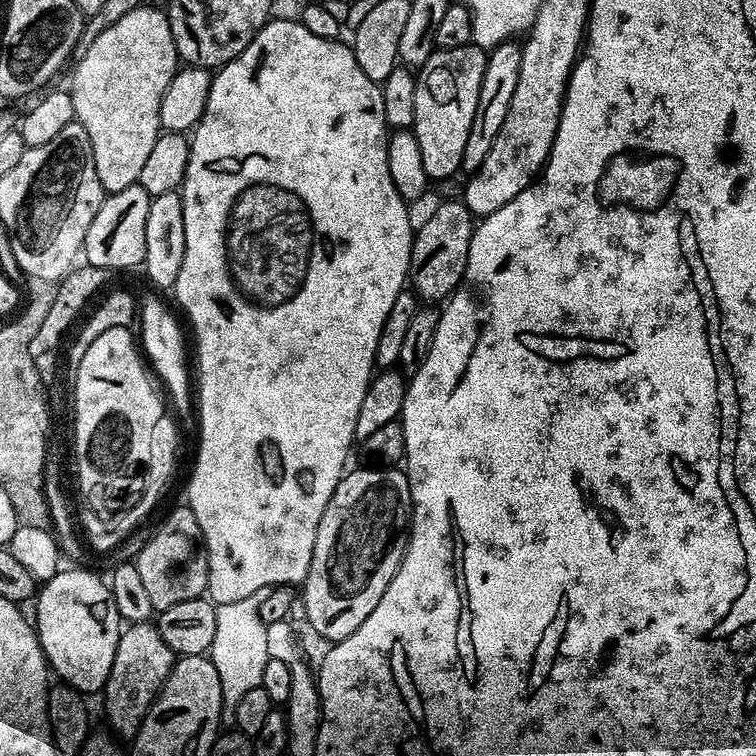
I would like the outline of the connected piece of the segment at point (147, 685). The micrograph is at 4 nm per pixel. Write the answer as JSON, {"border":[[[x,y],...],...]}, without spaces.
{"border":[[[155,623],[128,624],[121,631],[113,666],[110,667],[109,678],[102,691],[104,712],[108,715],[109,726],[113,728],[111,731],[117,737],[125,736],[128,742],[135,741],[136,735],[144,727],[144,719],[152,706],[152,701],[160,695],[160,690],[168,681],[172,665],[177,659],[170,646],[162,642]]]}

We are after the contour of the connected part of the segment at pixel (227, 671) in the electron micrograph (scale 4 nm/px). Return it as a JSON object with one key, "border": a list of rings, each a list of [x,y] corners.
{"border":[[[249,592],[246,598],[223,601],[216,609],[218,623],[214,629],[210,659],[214,670],[218,670],[218,682],[222,686],[224,707],[220,710],[220,719],[228,726],[235,725],[235,708],[238,702],[250,690],[260,686],[262,673],[266,670],[266,662],[269,660],[266,650],[267,624],[262,622],[258,606],[262,606],[260,596]]]}

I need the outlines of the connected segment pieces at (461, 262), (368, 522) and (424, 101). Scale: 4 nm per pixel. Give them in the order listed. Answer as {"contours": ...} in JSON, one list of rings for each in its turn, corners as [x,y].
{"contours":[[[[460,198],[442,201],[421,224],[419,221],[412,237],[412,257],[408,271],[411,291],[421,301],[447,301],[448,297],[464,281],[466,258],[470,254],[473,227],[472,211],[464,205],[463,199]]],[[[364,466],[345,471],[341,476],[326,510],[322,522],[318,522],[318,534],[314,538],[314,554],[310,558],[310,570],[302,585],[302,604],[308,624],[327,642],[350,638],[370,613],[378,606],[378,598],[386,594],[386,586],[394,578],[408,549],[408,538],[412,527],[412,499],[407,471],[396,466]]],[[[469,43],[433,52],[419,73],[411,131],[418,138],[422,170],[426,170],[429,181],[444,180],[461,171],[462,150],[466,150],[470,122],[474,122],[474,110],[478,110],[478,94],[482,90],[487,61],[485,49]]]]}

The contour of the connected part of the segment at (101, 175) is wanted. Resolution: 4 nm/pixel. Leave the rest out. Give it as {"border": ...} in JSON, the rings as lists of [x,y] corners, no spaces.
{"border":[[[141,6],[124,13],[90,45],[90,50],[75,61],[70,91],[74,102],[75,123],[80,124],[90,134],[96,181],[111,194],[126,190],[126,186],[137,183],[142,174],[142,166],[154,142],[162,131],[160,107],[162,98],[178,70],[178,57],[174,34],[170,30],[167,11]]]}

